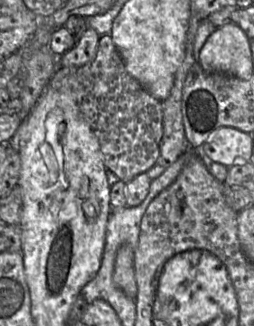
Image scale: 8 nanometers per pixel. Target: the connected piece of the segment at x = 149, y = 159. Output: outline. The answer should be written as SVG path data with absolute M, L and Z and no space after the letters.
M110 35L99 38L94 60L85 66L61 67L54 72L48 87L69 94L76 102L83 118L96 136L104 165L119 180L128 183L141 173L146 173L157 161L160 153L160 141L163 135L162 102L152 97L147 90L126 70Z

